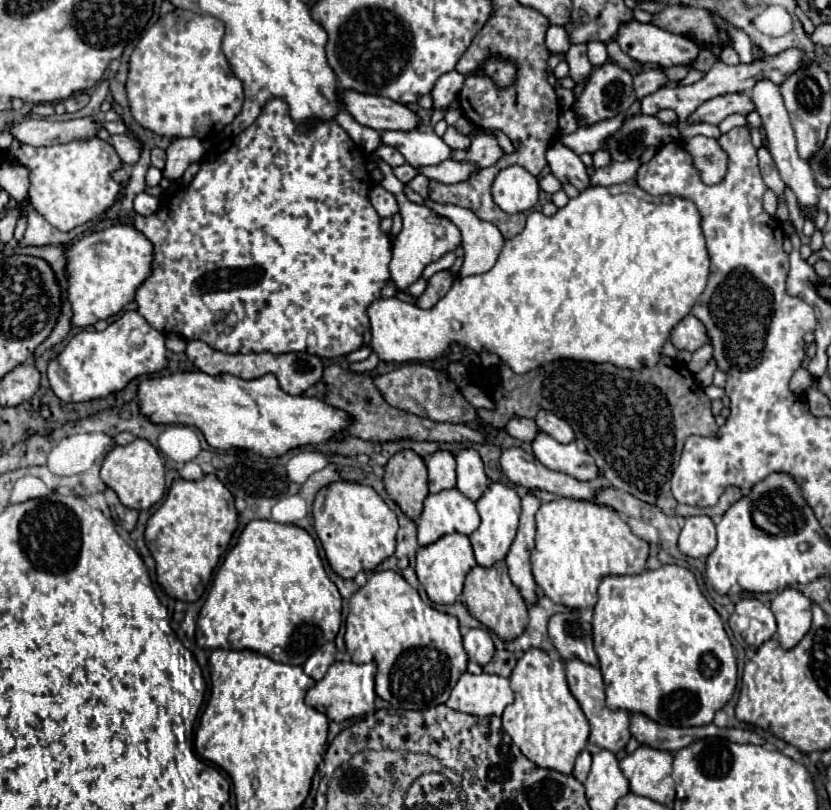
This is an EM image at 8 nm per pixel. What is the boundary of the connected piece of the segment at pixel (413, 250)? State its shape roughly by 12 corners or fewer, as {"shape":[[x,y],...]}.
{"shape":[[385,161],[381,185],[397,197],[391,281],[407,289],[429,263],[461,245],[461,233],[427,205],[411,203]]}

